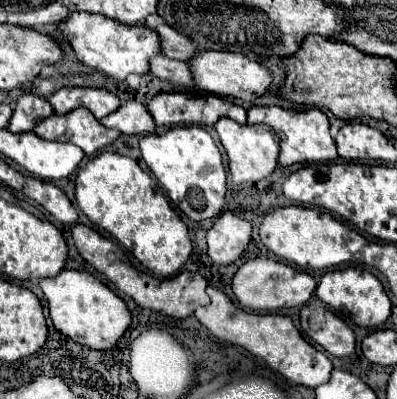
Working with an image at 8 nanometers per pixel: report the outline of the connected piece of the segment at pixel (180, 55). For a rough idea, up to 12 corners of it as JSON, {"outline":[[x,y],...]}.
{"outline":[[169,25],[155,27],[163,53],[189,61],[201,47]]}

